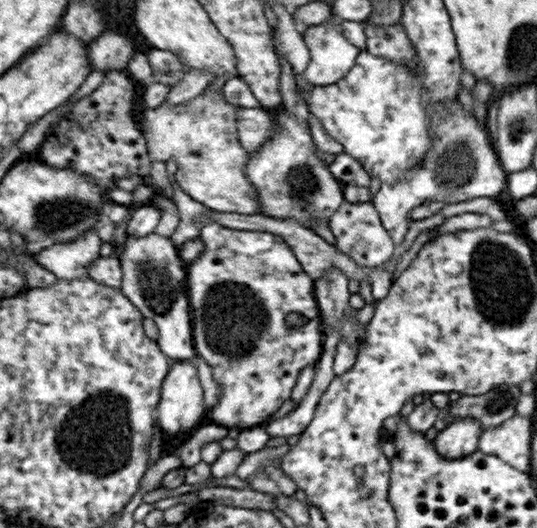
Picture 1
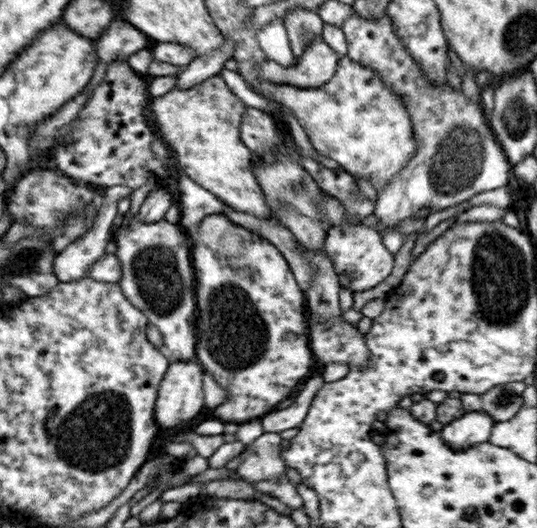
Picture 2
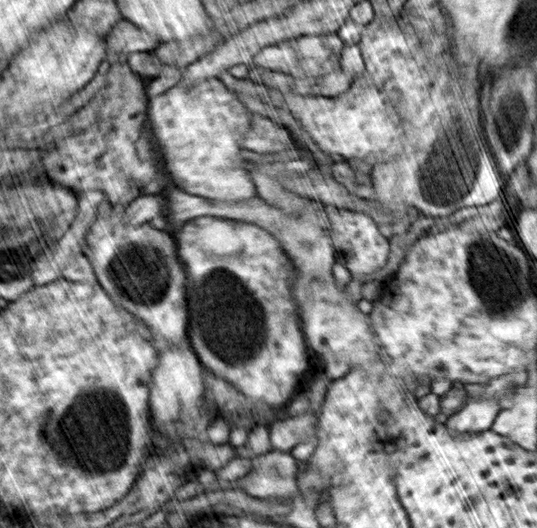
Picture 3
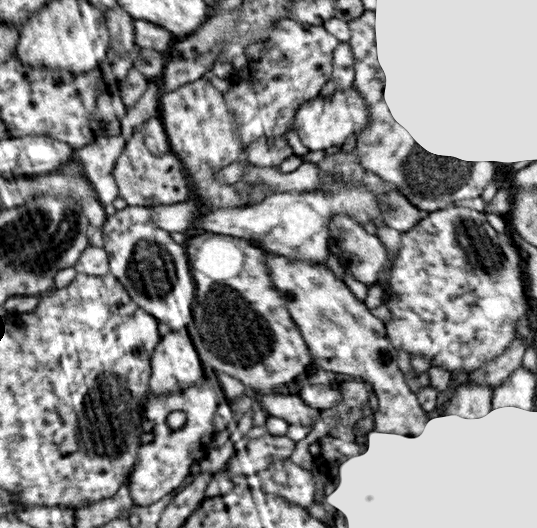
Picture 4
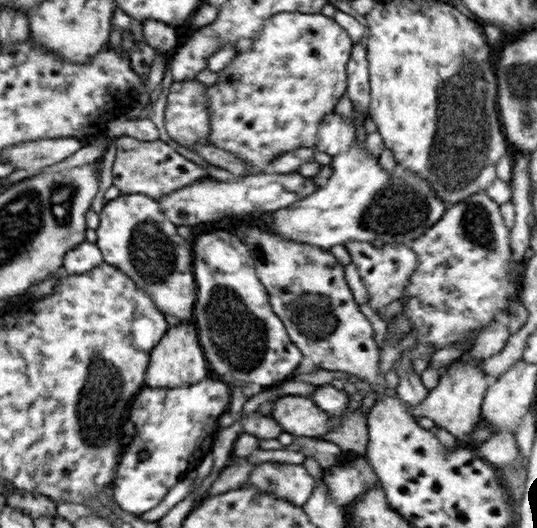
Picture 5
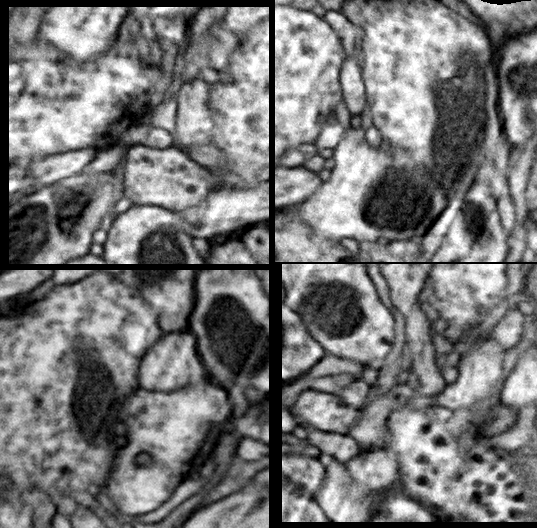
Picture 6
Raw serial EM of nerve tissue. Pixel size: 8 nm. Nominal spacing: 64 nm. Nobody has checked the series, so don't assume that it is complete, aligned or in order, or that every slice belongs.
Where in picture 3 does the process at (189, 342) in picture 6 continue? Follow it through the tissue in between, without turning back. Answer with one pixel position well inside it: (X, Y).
(177, 385)

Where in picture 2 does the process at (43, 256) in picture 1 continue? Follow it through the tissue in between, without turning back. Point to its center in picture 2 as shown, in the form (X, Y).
(74, 262)

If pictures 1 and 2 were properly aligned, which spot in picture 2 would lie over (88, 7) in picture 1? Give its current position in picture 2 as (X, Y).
(86, 8)

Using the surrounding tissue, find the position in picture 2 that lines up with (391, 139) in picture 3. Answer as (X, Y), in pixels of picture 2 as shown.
(390, 139)

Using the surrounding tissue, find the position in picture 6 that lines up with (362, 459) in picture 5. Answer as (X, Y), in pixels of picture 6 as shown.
(380, 452)

